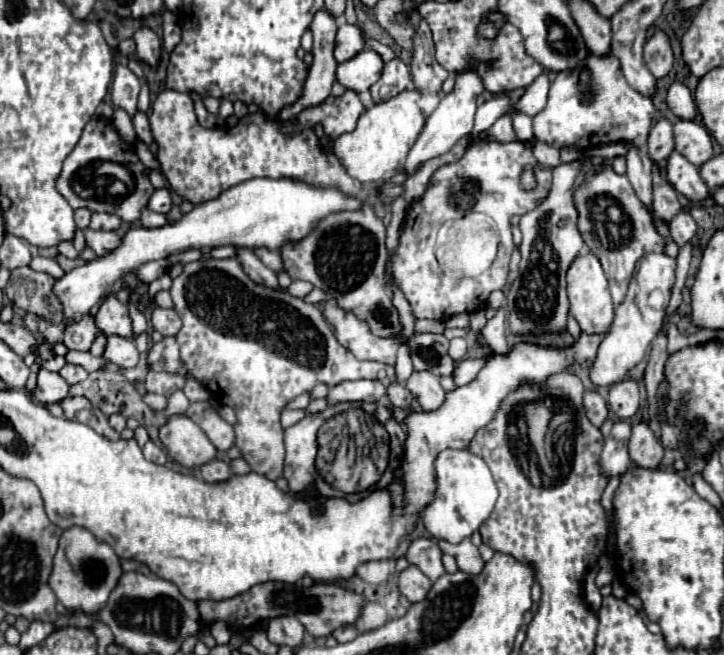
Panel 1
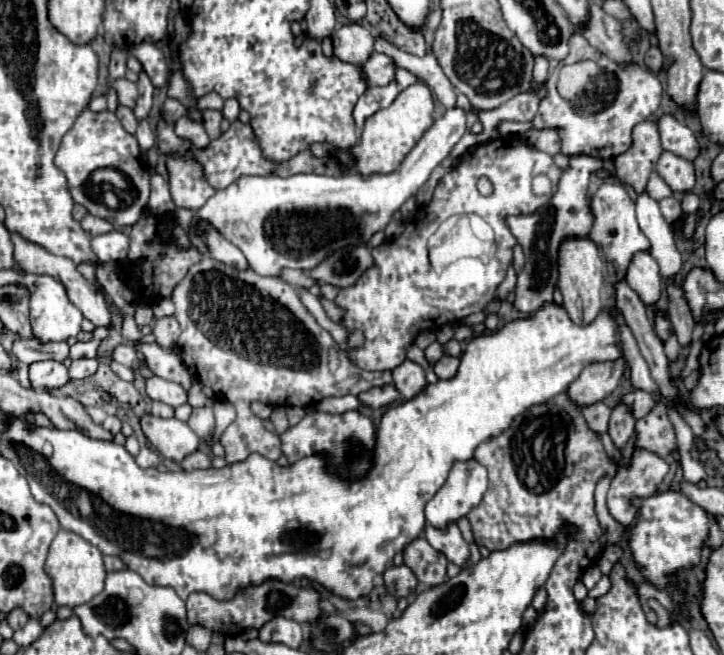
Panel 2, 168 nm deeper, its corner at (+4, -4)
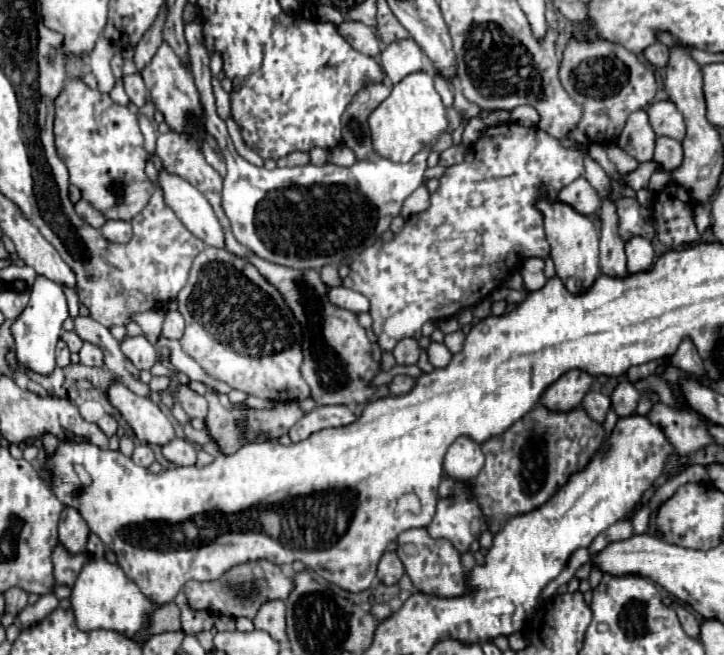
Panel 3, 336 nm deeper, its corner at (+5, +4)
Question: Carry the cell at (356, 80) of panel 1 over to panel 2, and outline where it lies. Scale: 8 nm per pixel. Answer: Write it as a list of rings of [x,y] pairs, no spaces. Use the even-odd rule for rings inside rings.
[[[372,53],[360,69],[366,75],[368,85],[388,85],[394,79],[394,61],[388,55],[382,53]]]

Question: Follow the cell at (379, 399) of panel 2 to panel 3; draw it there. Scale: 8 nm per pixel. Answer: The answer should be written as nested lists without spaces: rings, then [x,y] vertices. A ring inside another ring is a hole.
[[[397,375],[393,381],[391,381],[391,385],[389,385],[389,389],[391,389],[391,393],[393,395],[403,395],[403,393],[409,393],[411,389],[413,389],[413,385],[415,385],[415,377],[407,377],[407,375]]]

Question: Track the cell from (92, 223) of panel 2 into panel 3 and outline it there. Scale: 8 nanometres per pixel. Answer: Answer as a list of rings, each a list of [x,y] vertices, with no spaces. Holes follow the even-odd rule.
[[[79,199],[77,203],[75,203],[75,211],[77,211],[77,215],[85,221],[85,223],[89,223],[91,227],[101,227],[103,223],[105,223],[105,217],[95,209],[95,207],[91,207],[87,201],[83,201],[83,199]]]

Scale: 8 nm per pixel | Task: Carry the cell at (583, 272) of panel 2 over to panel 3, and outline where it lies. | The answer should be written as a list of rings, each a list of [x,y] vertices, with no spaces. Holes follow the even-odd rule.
[[[541,193],[537,201],[537,209],[543,215],[545,235],[551,245],[551,259],[555,263],[557,275],[561,277],[561,281],[571,293],[581,293],[589,289],[599,275],[599,231],[593,219],[575,211],[567,203],[551,201],[545,193]]]

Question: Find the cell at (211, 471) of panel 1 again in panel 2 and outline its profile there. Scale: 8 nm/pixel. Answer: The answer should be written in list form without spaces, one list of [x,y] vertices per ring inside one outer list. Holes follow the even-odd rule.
[[[194,451],[192,455],[184,457],[184,461],[180,463],[184,467],[184,471],[194,471],[194,469],[208,469],[212,467],[210,457],[204,451]]]

